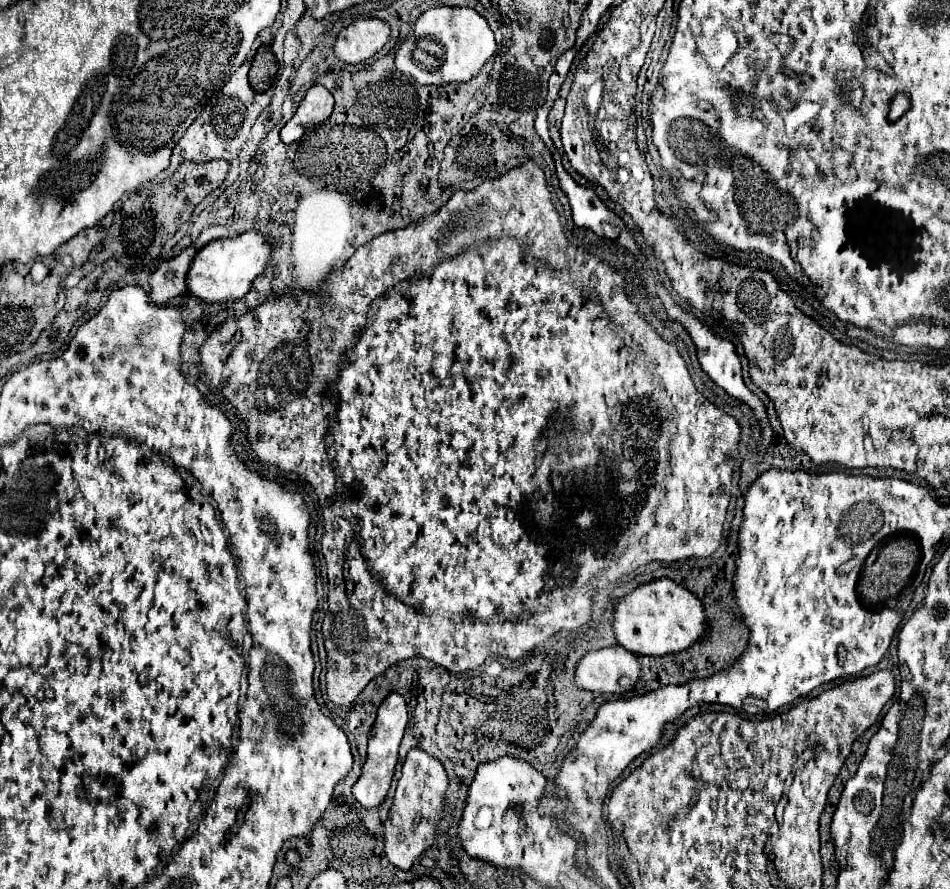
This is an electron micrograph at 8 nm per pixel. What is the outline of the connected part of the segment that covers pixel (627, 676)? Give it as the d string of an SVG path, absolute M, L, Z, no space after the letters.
M622 646L588 652L574 672L574 684L578 688L598 694L622 694L632 690L638 678L638 658Z

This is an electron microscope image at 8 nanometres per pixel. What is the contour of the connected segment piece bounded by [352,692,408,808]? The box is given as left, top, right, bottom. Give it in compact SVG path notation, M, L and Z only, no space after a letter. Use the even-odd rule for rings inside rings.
M396 692L388 694L386 700L378 708L378 716L376 716L376 722L374 722L372 732L370 732L368 756L366 756L364 766L362 766L362 774L356 780L356 784L352 786L354 798L364 808L372 808L372 806L382 804L382 800L386 798L386 792L390 790L390 782L392 782L392 776L394 776L396 760L398 760L398 746L402 742L406 722L408 722L408 718L406 718L406 702L404 702L404 698L400 694L396 694Z

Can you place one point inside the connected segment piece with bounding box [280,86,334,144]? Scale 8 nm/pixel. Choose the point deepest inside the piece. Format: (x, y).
(317, 106)

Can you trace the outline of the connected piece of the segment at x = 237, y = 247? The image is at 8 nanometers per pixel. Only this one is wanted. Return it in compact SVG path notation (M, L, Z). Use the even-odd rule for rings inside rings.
M244 232L236 238L214 240L206 244L190 264L188 290L204 302L226 302L240 300L252 288L256 276L260 276L272 258L272 244L262 236L262 232Z

